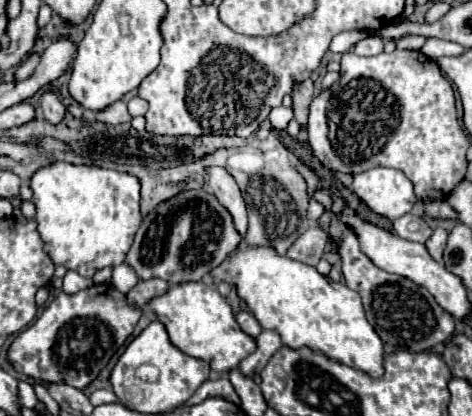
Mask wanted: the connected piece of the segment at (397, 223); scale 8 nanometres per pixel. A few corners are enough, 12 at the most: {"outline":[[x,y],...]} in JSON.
{"outline":[[410,213],[394,219],[400,237],[424,243],[432,227]]}

